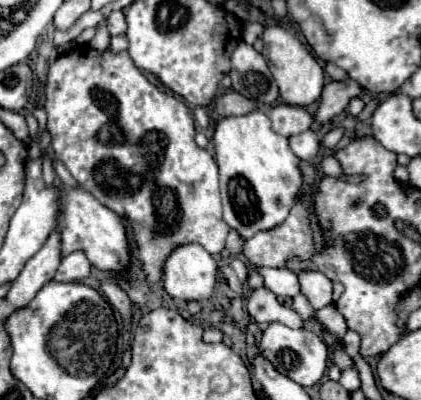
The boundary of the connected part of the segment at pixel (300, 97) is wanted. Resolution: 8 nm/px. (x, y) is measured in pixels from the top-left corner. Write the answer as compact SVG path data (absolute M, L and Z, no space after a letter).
M281 26L265 28L263 42L265 42L265 48L261 54L267 60L267 66L271 68L271 74L279 86L279 94L283 102L293 106L309 106L317 102L323 90L323 68L303 46L303 42L295 34L283 30Z

